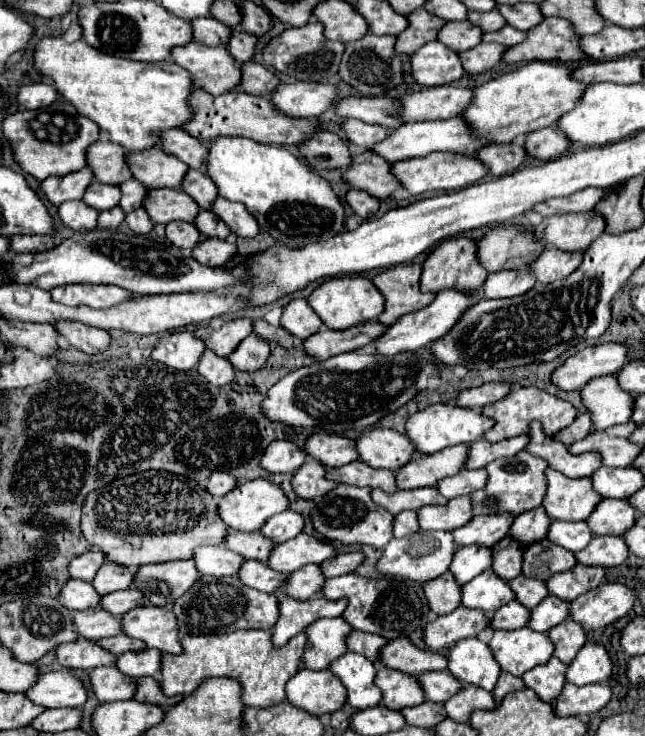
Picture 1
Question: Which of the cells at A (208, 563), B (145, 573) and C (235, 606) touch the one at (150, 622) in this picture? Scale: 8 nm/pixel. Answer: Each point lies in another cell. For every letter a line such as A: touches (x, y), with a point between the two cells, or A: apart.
A: apart
B: touches (159, 606)
C: touches (175, 621)

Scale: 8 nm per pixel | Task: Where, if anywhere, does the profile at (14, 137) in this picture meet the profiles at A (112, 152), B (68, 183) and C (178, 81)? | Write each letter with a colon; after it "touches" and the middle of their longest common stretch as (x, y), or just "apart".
A: touches (86, 150)
B: touches (64, 174)
C: touches (80, 114)

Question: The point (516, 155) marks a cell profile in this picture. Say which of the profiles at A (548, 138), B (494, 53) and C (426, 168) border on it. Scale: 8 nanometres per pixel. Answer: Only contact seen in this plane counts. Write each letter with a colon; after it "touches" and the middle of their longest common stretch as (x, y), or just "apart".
A: touches (525, 152)
B: apart
C: touches (482, 163)

